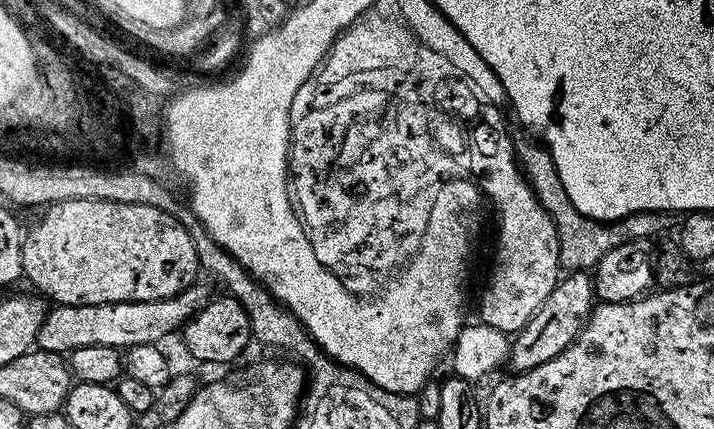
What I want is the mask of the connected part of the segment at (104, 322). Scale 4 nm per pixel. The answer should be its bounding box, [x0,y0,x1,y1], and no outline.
[36,283,213,354]

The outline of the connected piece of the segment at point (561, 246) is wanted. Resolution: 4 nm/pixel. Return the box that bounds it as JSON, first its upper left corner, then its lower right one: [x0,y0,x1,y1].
[514,131,670,270]

